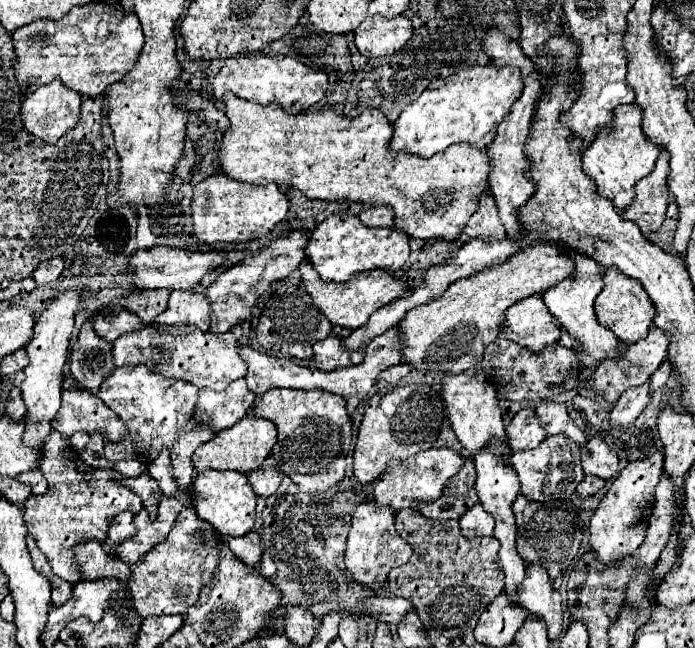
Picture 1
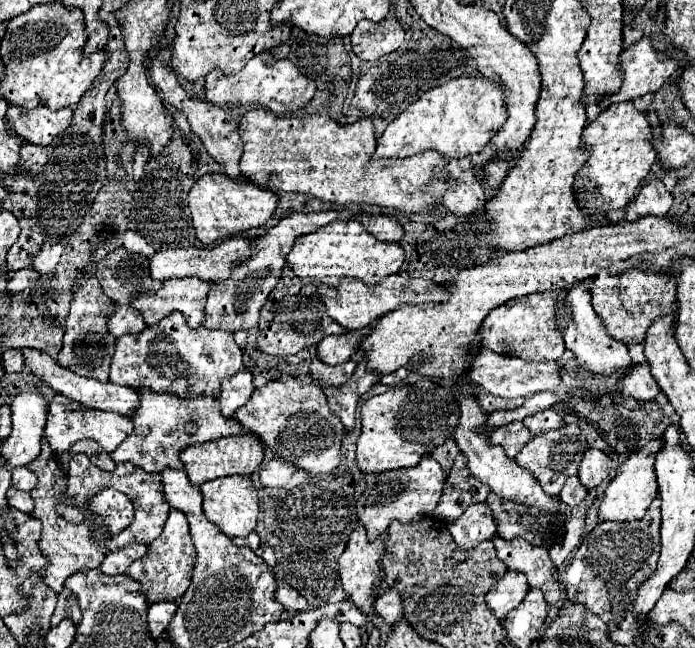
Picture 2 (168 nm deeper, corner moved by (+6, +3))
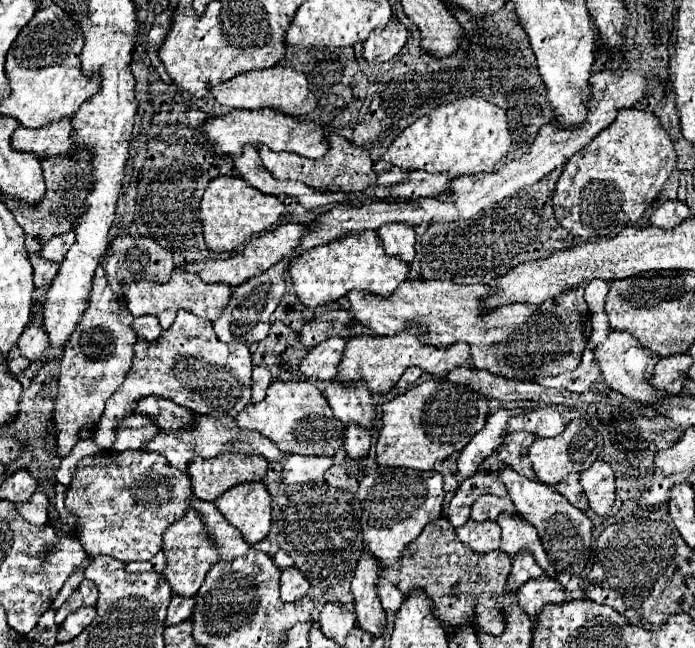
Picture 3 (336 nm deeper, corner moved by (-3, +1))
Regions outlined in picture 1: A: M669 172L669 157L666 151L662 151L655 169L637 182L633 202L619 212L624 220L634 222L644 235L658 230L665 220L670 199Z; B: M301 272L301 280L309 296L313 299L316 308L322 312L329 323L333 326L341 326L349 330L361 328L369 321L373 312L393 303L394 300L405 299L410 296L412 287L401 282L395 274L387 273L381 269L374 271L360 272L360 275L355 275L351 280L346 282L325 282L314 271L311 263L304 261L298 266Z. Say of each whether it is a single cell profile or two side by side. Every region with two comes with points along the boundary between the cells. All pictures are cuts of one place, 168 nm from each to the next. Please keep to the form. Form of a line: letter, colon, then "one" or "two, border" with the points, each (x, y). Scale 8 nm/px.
A: one
B: one

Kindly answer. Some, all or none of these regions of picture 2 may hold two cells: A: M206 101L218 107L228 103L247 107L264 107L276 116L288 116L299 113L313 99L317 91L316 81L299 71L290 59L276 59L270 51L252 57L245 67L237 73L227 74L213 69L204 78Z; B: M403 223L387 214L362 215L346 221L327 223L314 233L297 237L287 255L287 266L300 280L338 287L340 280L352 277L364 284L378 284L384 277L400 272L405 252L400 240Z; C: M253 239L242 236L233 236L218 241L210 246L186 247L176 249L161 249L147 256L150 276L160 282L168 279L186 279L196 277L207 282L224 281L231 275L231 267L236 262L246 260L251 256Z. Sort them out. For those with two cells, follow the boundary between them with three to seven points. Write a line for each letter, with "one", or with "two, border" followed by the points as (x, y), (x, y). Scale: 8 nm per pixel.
A: one
B: two, border (358, 218), (362, 226), (380, 240), (399, 242)
C: one

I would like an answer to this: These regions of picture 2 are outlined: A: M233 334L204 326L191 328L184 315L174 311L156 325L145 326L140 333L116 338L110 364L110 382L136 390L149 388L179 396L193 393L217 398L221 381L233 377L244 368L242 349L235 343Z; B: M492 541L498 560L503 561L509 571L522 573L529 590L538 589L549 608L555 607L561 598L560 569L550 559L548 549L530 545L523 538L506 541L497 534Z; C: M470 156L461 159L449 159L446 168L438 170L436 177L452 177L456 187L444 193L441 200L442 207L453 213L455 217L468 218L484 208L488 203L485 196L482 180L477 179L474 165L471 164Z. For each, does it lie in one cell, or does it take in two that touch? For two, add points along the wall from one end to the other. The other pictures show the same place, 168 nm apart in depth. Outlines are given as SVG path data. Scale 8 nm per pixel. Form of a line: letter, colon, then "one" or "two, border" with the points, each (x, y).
A: one
B: one
C: one

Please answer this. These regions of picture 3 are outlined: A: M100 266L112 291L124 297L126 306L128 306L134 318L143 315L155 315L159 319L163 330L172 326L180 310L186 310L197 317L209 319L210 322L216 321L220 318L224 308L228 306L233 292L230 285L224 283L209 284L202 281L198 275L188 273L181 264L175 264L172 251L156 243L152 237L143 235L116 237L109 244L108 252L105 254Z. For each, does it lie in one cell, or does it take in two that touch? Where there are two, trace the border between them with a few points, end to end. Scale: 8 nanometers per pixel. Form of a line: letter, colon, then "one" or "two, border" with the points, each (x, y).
A: two, border (175, 264), (165, 282), (148, 278), (136, 279), (125, 290), (123, 296)

